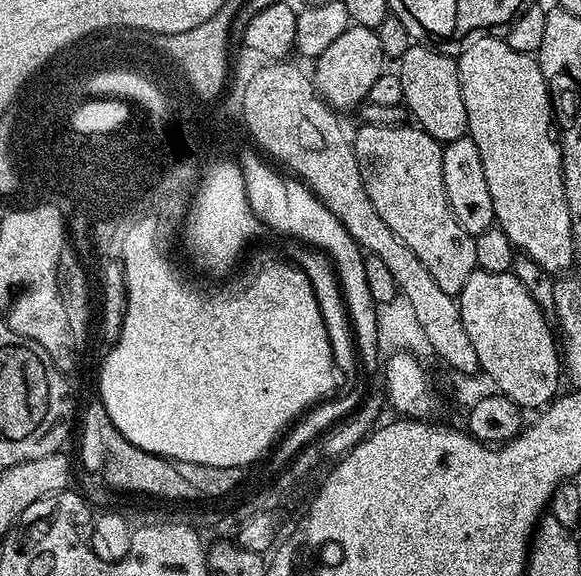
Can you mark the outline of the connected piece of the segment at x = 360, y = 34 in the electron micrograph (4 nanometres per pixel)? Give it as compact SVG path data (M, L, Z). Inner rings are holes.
M352 25L324 53L320 53L316 60L318 75L316 74L316 86L319 95L326 100L326 103L334 108L335 112L343 113L351 107L357 108L367 102L370 97L372 84L376 77L384 73L384 56L380 47L380 37L377 30L372 27L359 27Z

